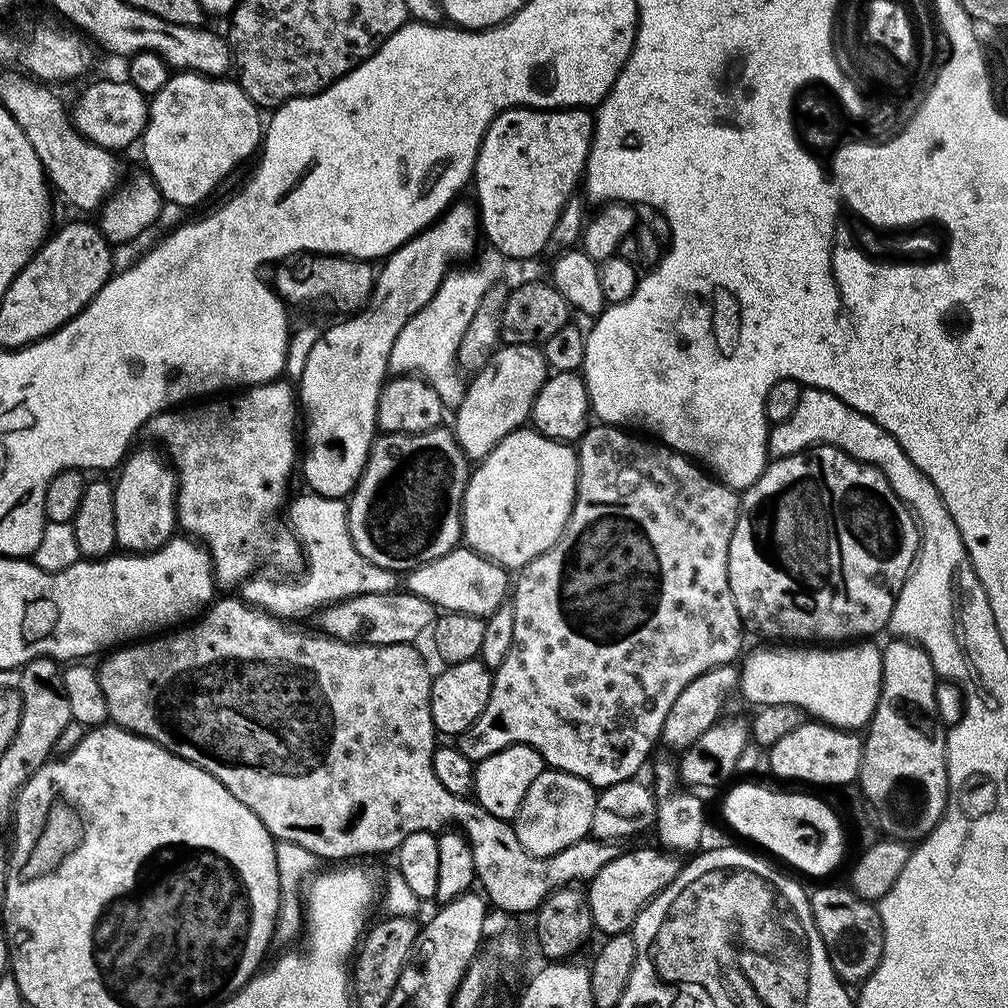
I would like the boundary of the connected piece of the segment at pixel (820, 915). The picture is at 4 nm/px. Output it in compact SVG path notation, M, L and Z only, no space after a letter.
M836 884L811 889L808 905L814 918L814 928L826 946L826 954L836 977L848 986L863 985L870 974L874 974L882 958L884 931L879 907L873 901L857 896L851 887L839 888Z

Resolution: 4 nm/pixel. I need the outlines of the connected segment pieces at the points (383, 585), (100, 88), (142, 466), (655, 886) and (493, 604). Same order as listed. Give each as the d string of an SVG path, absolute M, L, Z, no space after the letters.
M315 494L303 495L296 501L293 499L286 508L287 527L300 541L302 571L295 578L276 578L280 580L267 580L260 575L249 578L239 585L239 595L251 607L263 608L272 616L296 618L292 616L300 616L303 612L315 613L327 605L348 600L363 592L393 591L398 584L397 573L376 568L364 560L362 554L358 554L350 538L345 501Z
M120 78L120 80L96 80L77 98L76 105L71 105L70 119L73 126L75 126L89 142L96 144L99 148L109 150L128 148L135 140L137 143L137 141L143 137L144 127L148 125L149 103L149 97L144 96L142 90L138 90L138 86L134 86L126 78Z
M155 447L152 448L140 448L137 452L136 449L129 451L126 459L119 465L118 473L120 472L120 477L114 480L113 500L114 527L117 530L116 543L128 554L153 552L156 548L163 548L169 540L173 539L175 532L172 531L177 531L178 528L176 518L176 469Z
M656 848L621 851L620 856L614 858L614 862L606 862L606 866L602 866L602 870L598 870L598 874L594 874L594 878L587 881L586 895L597 933L604 932L603 935L609 937L629 931L641 910L682 870L681 861L676 861L679 859L675 855Z
M458 546L442 554L442 558L434 562L426 562L422 566L413 568L403 577L402 584L407 591L426 599L444 612L474 614L487 618L505 603L510 592L510 572L501 564L487 560L473 548Z

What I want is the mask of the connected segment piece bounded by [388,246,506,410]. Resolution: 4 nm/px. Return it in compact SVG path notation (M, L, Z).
M491 246L485 249L484 253L481 251L475 257L477 260L473 268L460 266L449 271L438 286L434 298L430 298L430 302L426 302L426 306L418 310L418 314L414 314L414 318L410 318L406 326L402 326L390 350L389 369L396 374L421 376L426 382L430 382L430 386L438 390L438 398L442 398L445 409L448 410L455 410L464 397L466 380L460 365L456 362L456 355L462 336L466 334L466 326L470 326L470 318L474 318L478 302L482 302L482 294L505 275L505 257Z

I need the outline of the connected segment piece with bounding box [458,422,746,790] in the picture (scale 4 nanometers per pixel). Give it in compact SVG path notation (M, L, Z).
M601 422L593 423L580 437L576 453L576 497L568 525L550 550L534 557L526 567L519 569L517 576L520 577L517 580L515 577L514 591L510 596L514 610L514 642L510 646L510 654L506 654L506 662L502 662L502 666L494 669L490 702L486 702L486 710L482 710L474 726L458 737L460 753L468 760L479 762L511 744L529 744L538 750L538 754L542 754L549 769L577 775L596 790L614 786L614 782L631 780L644 763L649 763L648 755L652 747L657 747L666 714L670 714L670 706L674 706L678 694L682 694L682 690L686 690L686 686L690 686L698 674L706 674L706 670L733 663L737 659L735 656L741 655L740 643L746 637L746 629L740 623L738 606L734 606L734 594L730 594L728 577L730 538L740 513L737 489L721 483L700 464L667 445L639 438L639 435L623 427Z

